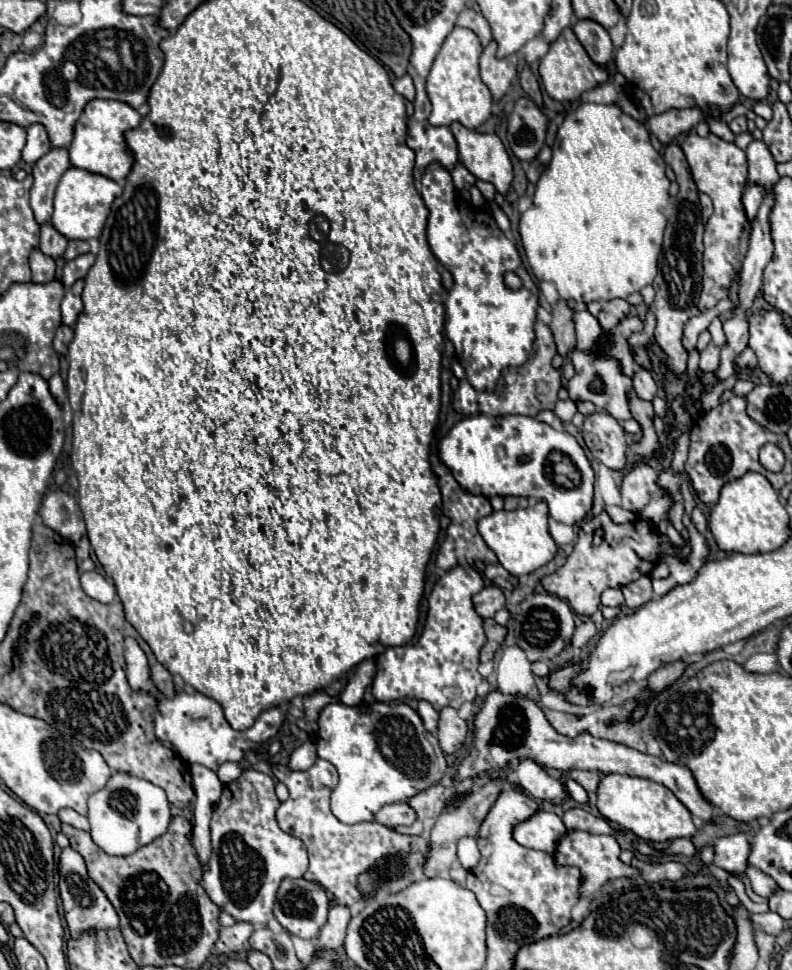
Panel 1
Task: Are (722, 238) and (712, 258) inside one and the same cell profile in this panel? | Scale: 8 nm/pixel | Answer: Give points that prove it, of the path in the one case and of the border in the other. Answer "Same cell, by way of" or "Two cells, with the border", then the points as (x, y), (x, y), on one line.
Same cell, by way of (719, 248)

